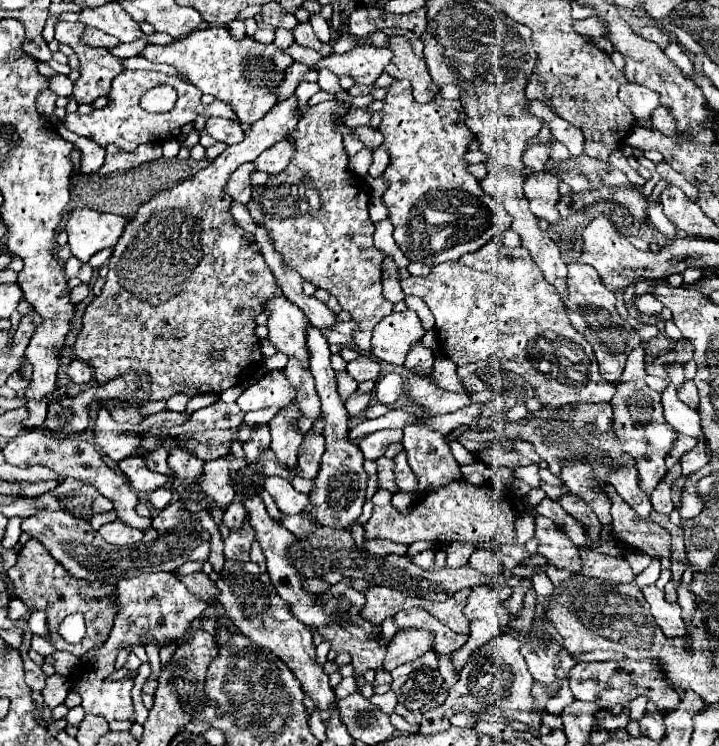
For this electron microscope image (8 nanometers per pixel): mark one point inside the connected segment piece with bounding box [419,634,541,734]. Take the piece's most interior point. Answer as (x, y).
(497, 676)

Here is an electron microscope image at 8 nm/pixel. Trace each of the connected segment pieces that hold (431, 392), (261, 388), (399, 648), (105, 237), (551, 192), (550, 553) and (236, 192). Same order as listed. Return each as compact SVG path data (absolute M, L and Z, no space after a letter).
M411 378L407 384L407 392L413 404L421 406L423 412L431 416L457 412L459 408L471 404L471 394L457 394L457 392L441 390L435 384L431 384L427 378Z
M271 370L267 372L257 384L249 386L239 398L237 404L243 412L259 410L265 406L283 408L295 398L297 390L285 376L285 370Z
M421 628L399 630L395 634L395 638L391 640L391 644L389 644L383 668L387 672L391 672L393 668L423 656L425 652L429 652L433 648L433 640L435 638L429 630L421 630Z
M77 208L69 212L65 224L69 234L69 248L75 258L87 262L99 250L113 248L127 224L129 218L125 216L97 212L91 208Z
M533 174L531 180L525 182L525 198L529 200L531 212L539 220L547 220L549 224L559 222L557 204L561 200L559 180L551 174Z
M537 514L537 528L539 552L549 558L549 564L559 570L569 570L573 574L581 572L581 554L579 548L567 538L563 530L555 524L555 520Z
M245 162L241 164L229 178L229 184L227 184L227 192L235 198L235 202L241 202L241 204L247 204L249 198L251 198L251 174L255 172L255 166L253 162Z

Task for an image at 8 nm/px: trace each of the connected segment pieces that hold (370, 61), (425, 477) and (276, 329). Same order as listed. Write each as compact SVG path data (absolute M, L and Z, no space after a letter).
M355 46L345 54L331 54L321 58L315 70L329 68L337 76L353 76L357 84L373 84L385 66L391 62L393 52L389 48L377 46Z
M413 422L413 424L405 424L403 428L403 446L405 446L405 452L407 452L407 458L409 458L409 466L411 470L415 472L417 480L419 480L419 490L417 494L423 496L427 494L429 490L433 488L439 488L439 486L445 486L453 480L459 480L461 478L461 470L459 470L459 464L455 462L455 458L451 456L451 450L449 446L445 444L445 436L433 428L429 428L427 424L421 424L421 422Z
M273 296L265 302L263 312L269 316L269 340L277 346L277 350L285 352L287 356L295 356L309 366L309 354L305 346L305 324L307 318L299 306L295 306L285 296Z

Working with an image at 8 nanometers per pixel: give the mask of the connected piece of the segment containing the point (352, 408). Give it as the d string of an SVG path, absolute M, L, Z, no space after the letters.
M355 392L355 394L345 402L345 408L347 408L347 412L349 412L351 416L357 416L359 412L363 412L363 410L369 406L369 402L371 402L371 394L359 394L359 392Z

